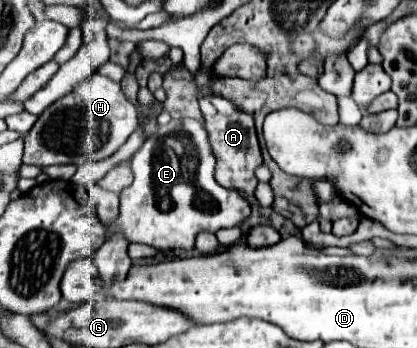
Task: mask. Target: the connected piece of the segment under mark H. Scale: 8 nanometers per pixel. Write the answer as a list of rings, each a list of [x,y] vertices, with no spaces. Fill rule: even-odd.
[[[95,72],[91,80],[79,84],[69,96],[57,100],[47,108],[29,134],[25,136],[23,164],[51,166],[51,164],[73,164],[79,156],[89,156],[89,160],[99,162],[115,154],[125,140],[137,128],[137,110],[123,96],[121,86]]]

